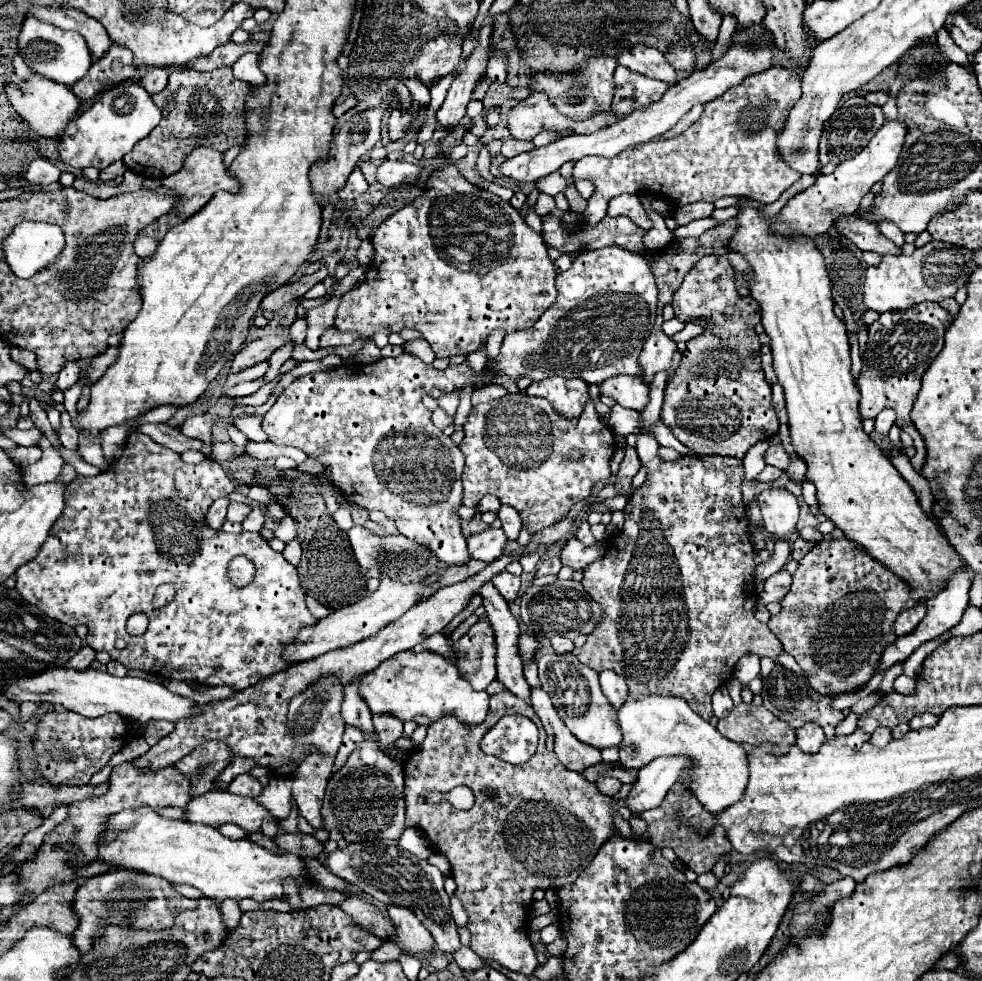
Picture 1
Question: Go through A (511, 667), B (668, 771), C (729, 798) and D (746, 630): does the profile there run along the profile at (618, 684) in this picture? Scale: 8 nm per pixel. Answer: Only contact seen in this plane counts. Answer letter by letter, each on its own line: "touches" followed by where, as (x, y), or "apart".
A: apart
B: apart
C: touches (622, 701)
D: touches (620, 674)

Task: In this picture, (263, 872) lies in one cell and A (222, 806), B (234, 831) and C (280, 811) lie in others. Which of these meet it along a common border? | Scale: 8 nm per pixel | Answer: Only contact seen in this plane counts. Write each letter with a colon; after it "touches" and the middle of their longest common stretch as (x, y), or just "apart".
A: touches (200, 823)
B: touches (228, 837)
C: apart

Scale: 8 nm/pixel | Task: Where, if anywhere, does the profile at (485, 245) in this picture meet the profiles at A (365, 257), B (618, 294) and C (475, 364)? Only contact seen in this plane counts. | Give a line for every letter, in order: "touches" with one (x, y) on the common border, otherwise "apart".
A: touches (373, 252)
B: touches (542, 313)
C: touches (477, 349)

